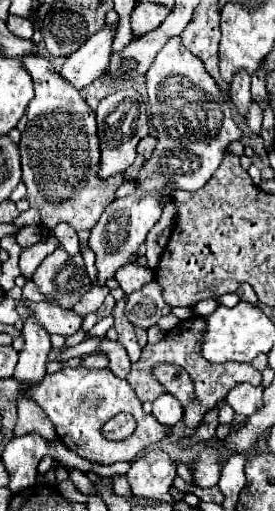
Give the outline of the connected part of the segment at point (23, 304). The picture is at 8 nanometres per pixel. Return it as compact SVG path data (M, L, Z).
M21 299L17 303L17 311L21 319L27 319L29 313L35 315L35 319L47 329L47 333L57 333L57 335L75 335L81 331L83 317L77 315L73 309L59 309L59 305L51 305L47 301L43 303L33 303Z

